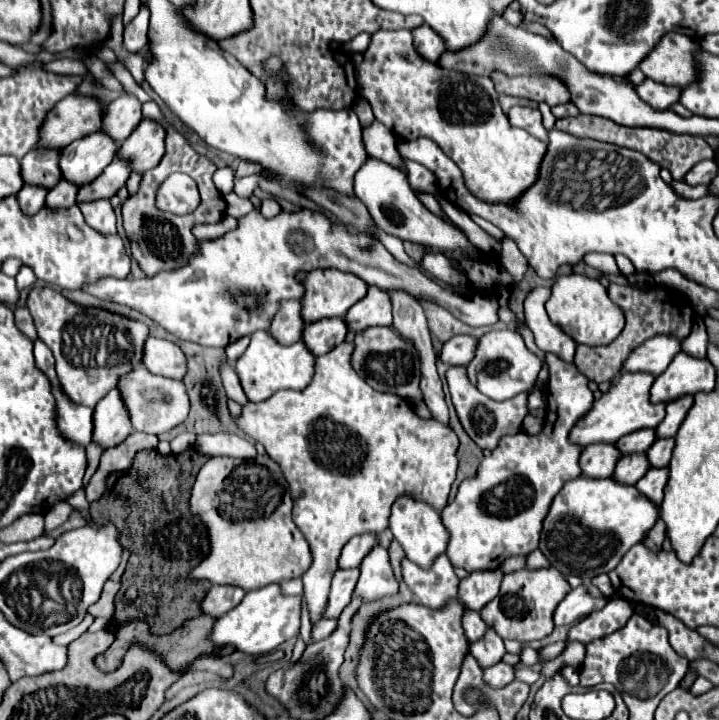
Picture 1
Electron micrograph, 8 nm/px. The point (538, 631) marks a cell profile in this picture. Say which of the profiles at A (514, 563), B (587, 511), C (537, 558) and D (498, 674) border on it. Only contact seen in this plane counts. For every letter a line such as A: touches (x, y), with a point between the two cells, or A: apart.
A: touches (514, 571)
B: touches (558, 570)
C: touches (538, 568)
D: apart

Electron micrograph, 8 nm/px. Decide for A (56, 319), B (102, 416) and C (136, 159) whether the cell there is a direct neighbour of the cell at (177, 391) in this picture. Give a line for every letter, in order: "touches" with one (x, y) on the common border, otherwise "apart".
A: touches (125, 373)
B: touches (125, 408)
C: apart

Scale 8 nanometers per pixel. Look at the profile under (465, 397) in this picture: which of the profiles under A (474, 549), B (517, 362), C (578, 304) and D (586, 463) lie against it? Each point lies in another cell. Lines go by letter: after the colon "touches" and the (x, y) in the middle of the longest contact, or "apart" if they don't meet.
A: touches (505, 435)
B: touches (487, 395)
C: apart
D: apart

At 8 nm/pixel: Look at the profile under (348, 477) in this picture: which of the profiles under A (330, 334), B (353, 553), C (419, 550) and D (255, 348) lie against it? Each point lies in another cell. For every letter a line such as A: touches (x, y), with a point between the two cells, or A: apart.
A: touches (330, 350)
B: touches (348, 542)
C: touches (415, 498)
D: touches (288, 388)

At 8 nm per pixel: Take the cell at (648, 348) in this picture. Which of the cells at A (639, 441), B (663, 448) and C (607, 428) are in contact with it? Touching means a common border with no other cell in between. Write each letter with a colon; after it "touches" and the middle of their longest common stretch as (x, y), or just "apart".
A: apart
B: apart
C: touches (636, 372)

